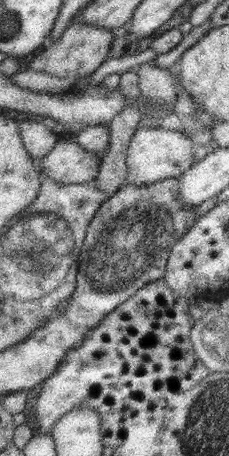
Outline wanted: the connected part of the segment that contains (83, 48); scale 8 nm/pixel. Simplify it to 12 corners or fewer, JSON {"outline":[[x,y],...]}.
{"outline":[[73,22],[27,69],[84,78],[107,58],[111,29]]}

